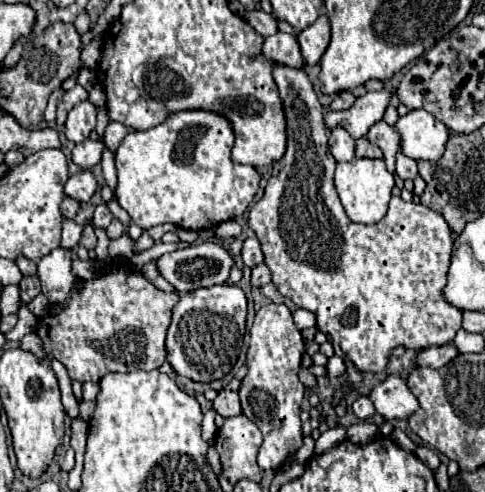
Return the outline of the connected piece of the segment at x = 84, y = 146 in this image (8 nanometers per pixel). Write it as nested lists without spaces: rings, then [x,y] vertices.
[[[84,140],[76,144],[72,150],[72,162],[82,170],[88,170],[100,164],[100,156],[102,156],[102,142],[98,140]]]

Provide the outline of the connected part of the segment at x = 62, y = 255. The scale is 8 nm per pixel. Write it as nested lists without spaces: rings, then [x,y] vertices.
[[[64,248],[52,250],[38,264],[38,276],[42,282],[42,294],[50,304],[64,302],[70,294],[74,274],[72,274],[72,252]]]

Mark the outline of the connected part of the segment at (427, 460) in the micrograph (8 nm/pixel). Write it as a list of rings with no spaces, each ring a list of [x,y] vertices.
[[[418,446],[418,448],[416,448],[416,456],[418,456],[428,468],[438,470],[438,466],[440,466],[440,458],[436,456],[436,452],[434,452],[432,448],[428,448],[428,446]]]

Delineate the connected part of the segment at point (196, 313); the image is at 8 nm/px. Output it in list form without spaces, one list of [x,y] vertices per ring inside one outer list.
[[[218,284],[214,288],[200,288],[198,292],[186,292],[180,296],[180,302],[174,306],[172,324],[166,336],[166,360],[172,370],[184,378],[194,382],[212,382],[224,378],[238,360],[238,354],[244,344],[244,328],[246,328],[246,296],[238,286]]]

